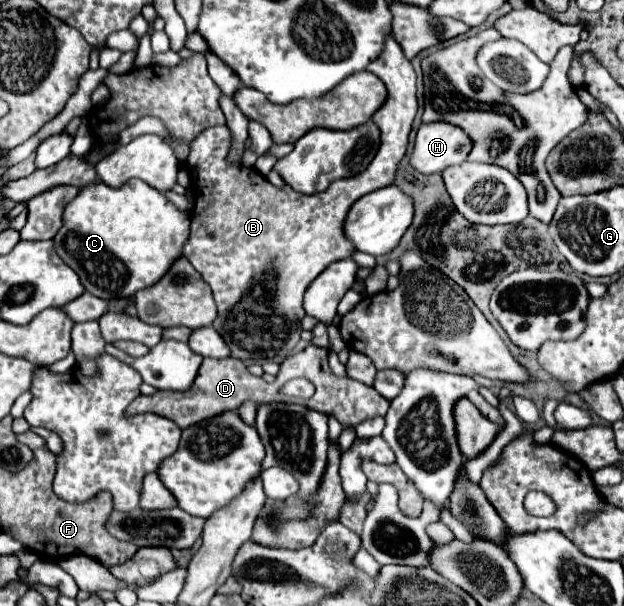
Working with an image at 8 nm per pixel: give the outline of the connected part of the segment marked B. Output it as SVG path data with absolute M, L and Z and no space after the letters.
M387 36L379 60L371 62L367 70L387 86L385 102L373 114L373 122L381 130L381 148L363 174L335 180L325 192L305 196L291 186L279 190L255 168L227 164L231 142L227 126L207 128L191 142L187 168L195 190L195 206L183 254L211 286L217 302L213 328L227 342L231 356L239 360L277 356L283 352L285 342L293 342L293 346L299 342L305 288L329 264L355 252L353 244L343 236L343 220L349 206L357 198L393 182L417 114L415 70L393 36Z

